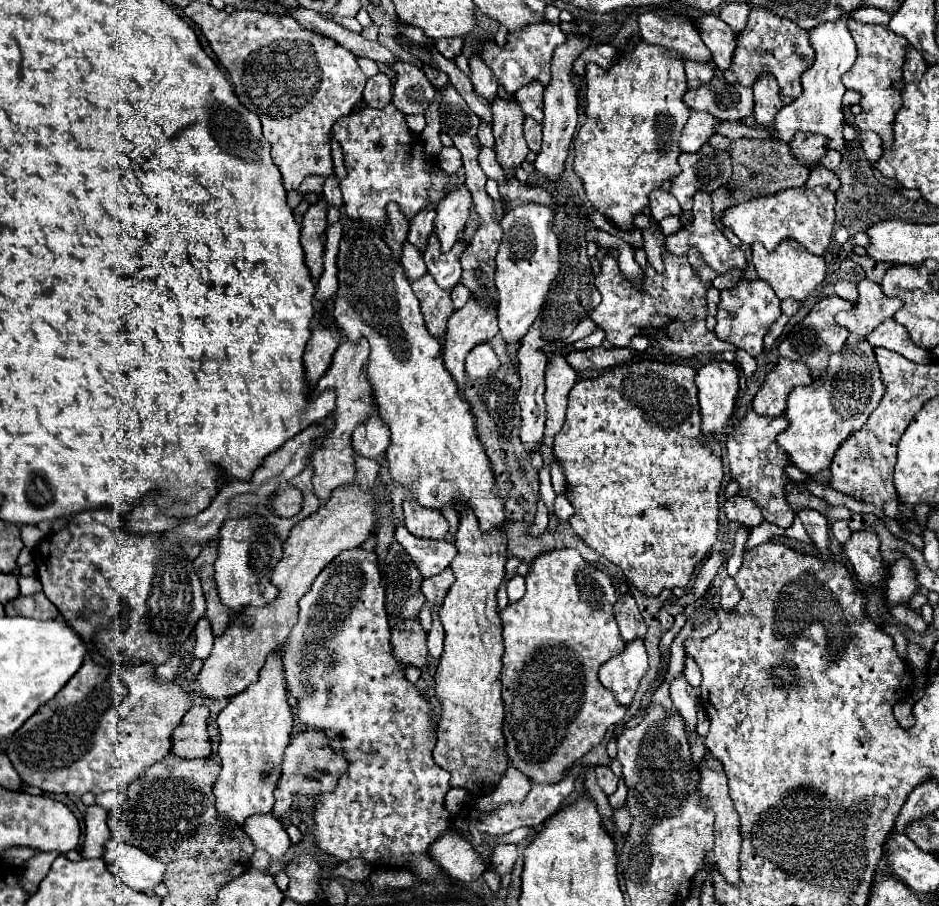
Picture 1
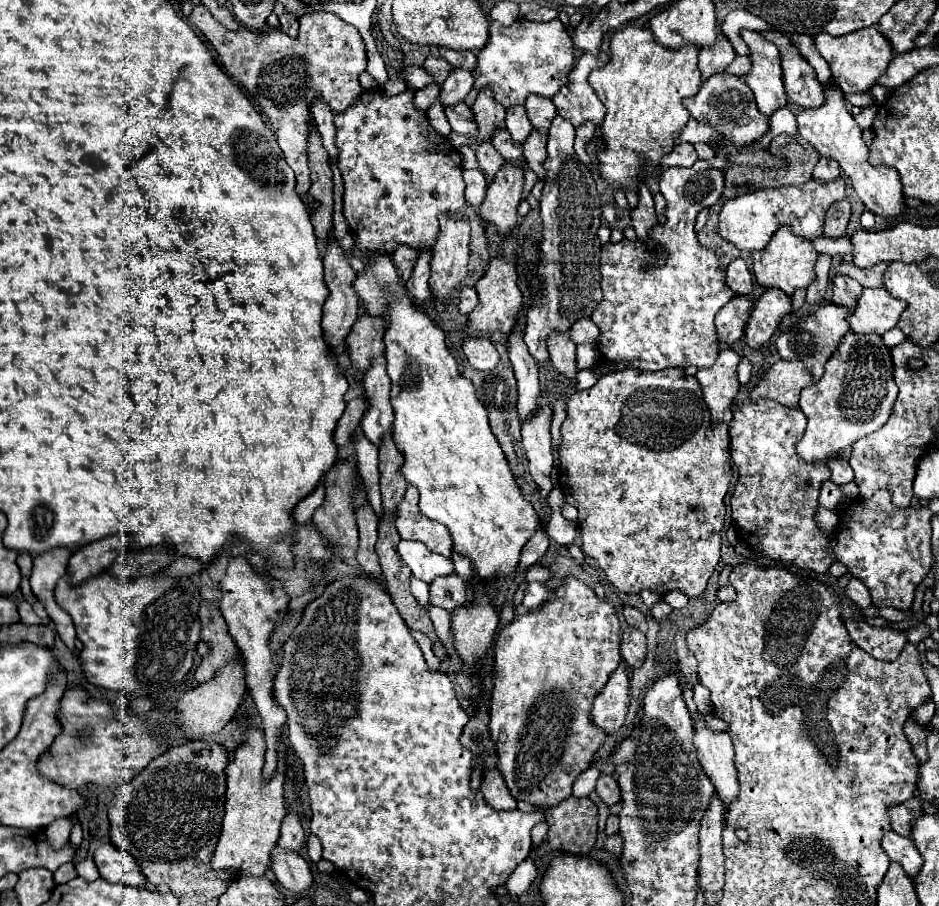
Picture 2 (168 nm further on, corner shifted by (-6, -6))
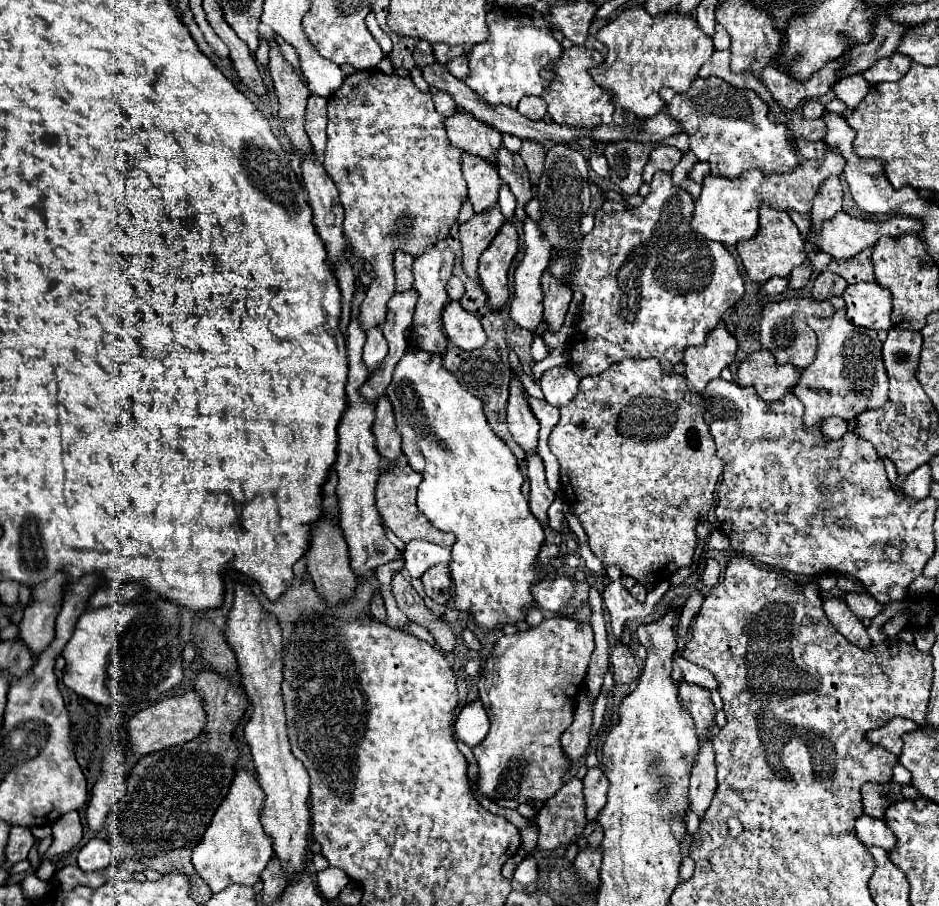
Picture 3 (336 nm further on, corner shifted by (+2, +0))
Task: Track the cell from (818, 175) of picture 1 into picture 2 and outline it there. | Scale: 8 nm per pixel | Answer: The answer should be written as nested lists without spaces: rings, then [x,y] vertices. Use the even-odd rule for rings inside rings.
[[[820,157],[818,165],[814,167],[814,179],[822,183],[836,181],[840,177],[840,165],[828,157]]]

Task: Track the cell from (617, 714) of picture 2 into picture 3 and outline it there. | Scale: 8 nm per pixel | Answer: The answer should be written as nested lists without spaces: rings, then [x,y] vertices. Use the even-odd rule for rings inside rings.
[[[578,695],[574,721],[560,737],[562,751],[566,753],[570,763],[574,763],[578,757],[582,757],[588,751],[590,725],[592,725],[592,705],[588,701],[588,695]]]

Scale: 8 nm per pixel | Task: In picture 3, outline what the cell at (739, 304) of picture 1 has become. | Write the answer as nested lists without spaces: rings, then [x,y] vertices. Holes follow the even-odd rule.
[[[768,279],[768,281],[762,285],[760,293],[762,293],[762,295],[776,297],[776,295],[782,295],[782,293],[786,291],[786,287],[788,287],[788,279]]]

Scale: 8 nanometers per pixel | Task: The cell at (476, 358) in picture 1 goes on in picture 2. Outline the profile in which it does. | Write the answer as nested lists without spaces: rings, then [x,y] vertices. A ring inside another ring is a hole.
[[[466,339],[462,349],[470,365],[478,371],[492,371],[500,363],[500,355],[488,339]]]

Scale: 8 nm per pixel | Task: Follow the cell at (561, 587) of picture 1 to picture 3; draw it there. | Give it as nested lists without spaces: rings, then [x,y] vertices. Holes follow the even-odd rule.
[[[566,617],[544,619],[542,625],[532,627],[528,631],[518,631],[516,635],[504,635],[496,643],[494,653],[486,661],[486,667],[478,681],[480,701],[490,717],[490,731],[486,739],[472,749],[478,761],[476,787],[484,797],[498,803],[500,807],[516,809],[520,803],[526,803],[528,799],[546,801],[560,791],[570,771],[570,761],[564,757],[564,751],[560,749],[560,735],[570,727],[576,707],[576,699],[572,699],[574,693],[568,695],[568,689],[578,691],[584,685],[592,651],[592,627]]]

